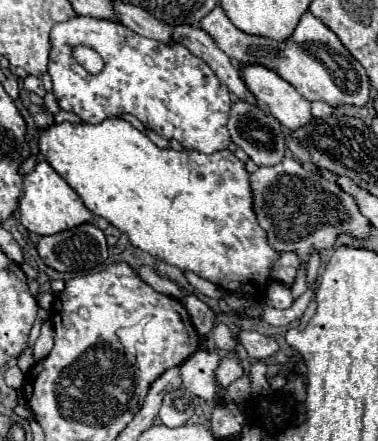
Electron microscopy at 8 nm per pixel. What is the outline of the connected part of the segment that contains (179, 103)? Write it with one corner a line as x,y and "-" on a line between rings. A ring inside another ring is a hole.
74,16
68,22
60,22
50,32
50,62
48,62
48,74
54,82
54,96
62,110
78,114
88,124
100,124
108,118
118,118
120,114
132,114
136,116
146,128
154,130
166,140
178,140
184,148
196,150
202,154
214,154
218,150
226,150
230,140
226,122
230,114
230,90
224,86
212,68
196,58
186,46
180,44
168,44
152,38
144,38
136,34
134,30
126,28
124,24
112,22
112,20
100,20
92,16
-
74,46
92,46
104,60
104,70
100,74
86,72
76,60
74,60

